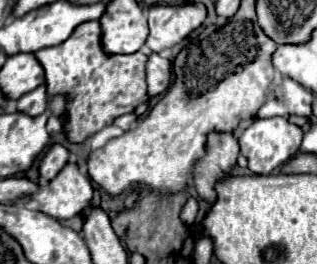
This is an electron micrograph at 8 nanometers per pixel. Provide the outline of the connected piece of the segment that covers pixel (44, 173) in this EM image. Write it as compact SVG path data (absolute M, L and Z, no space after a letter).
M51 145L39 163L39 177L51 181L61 171L65 161L67 161L67 149L61 145Z

